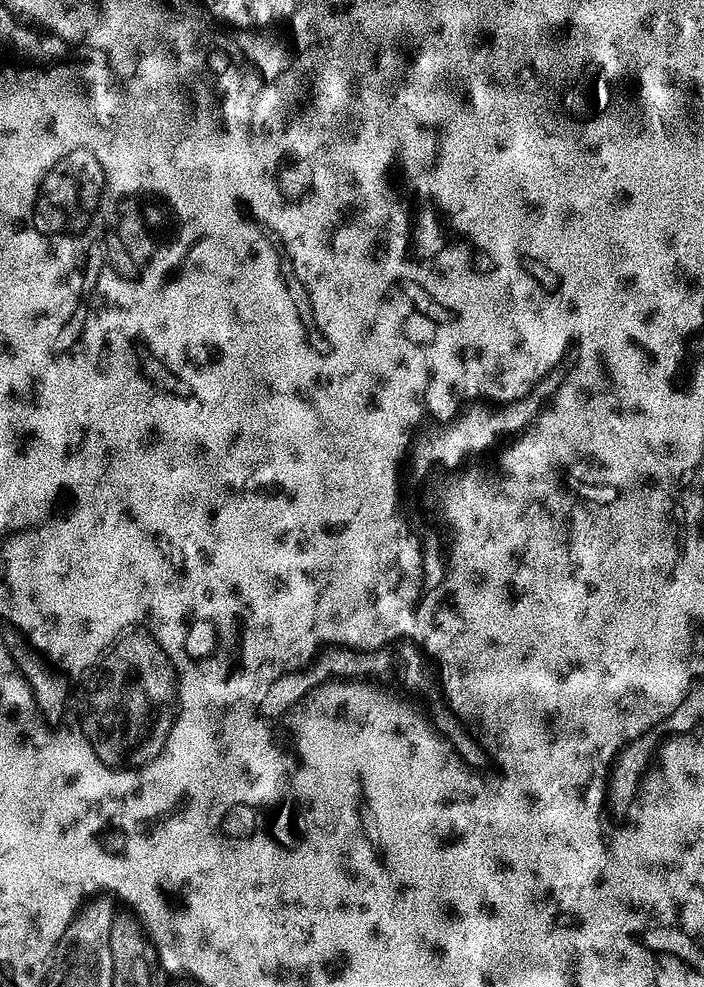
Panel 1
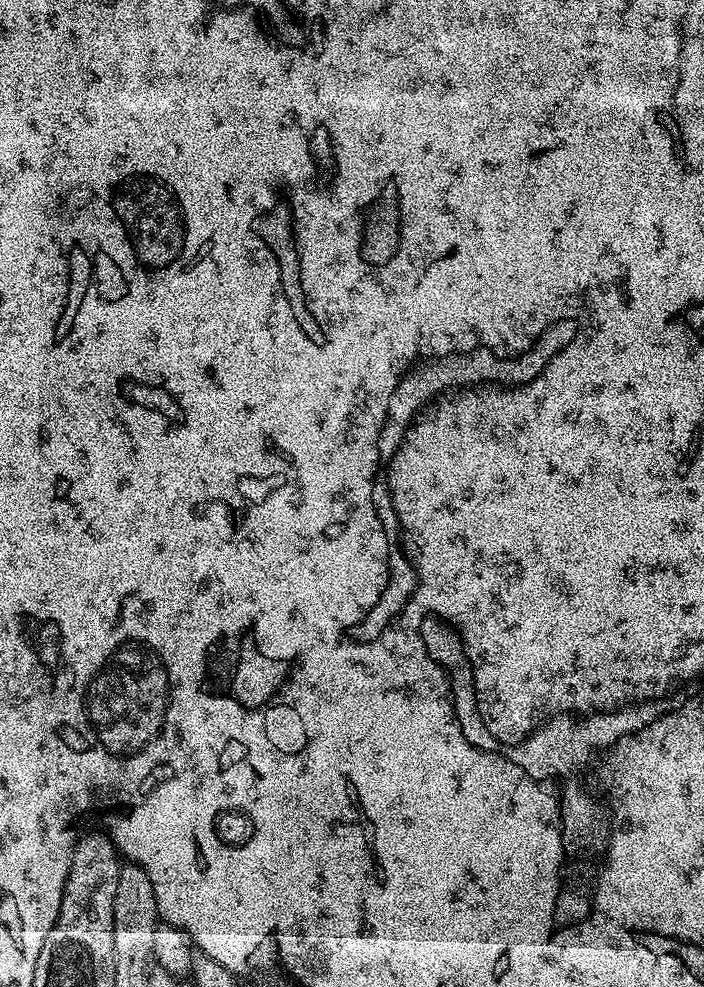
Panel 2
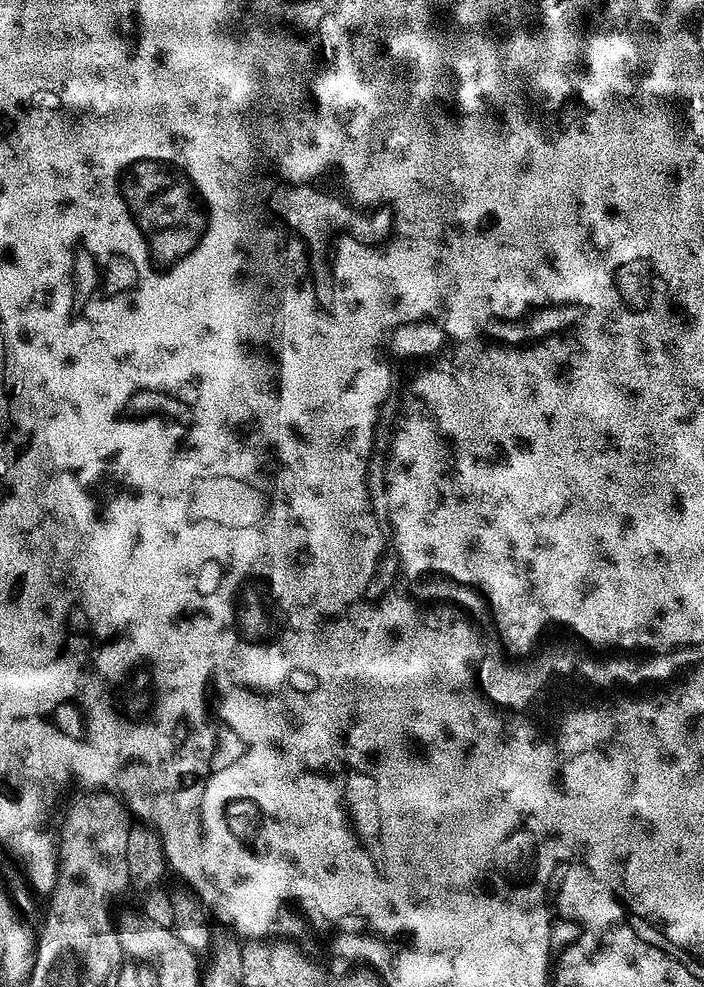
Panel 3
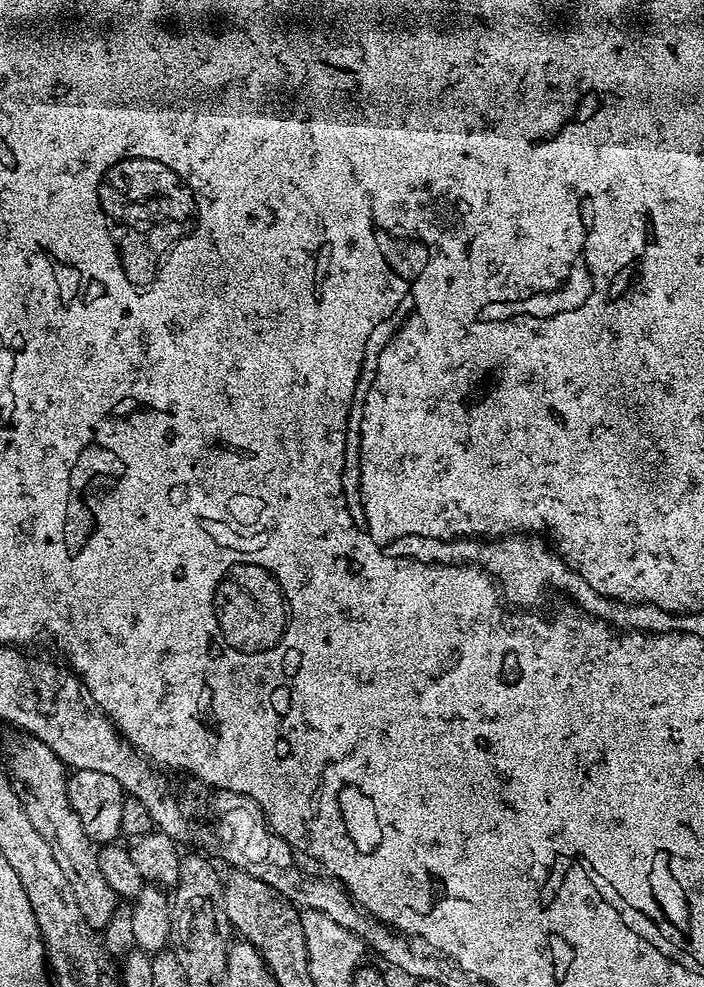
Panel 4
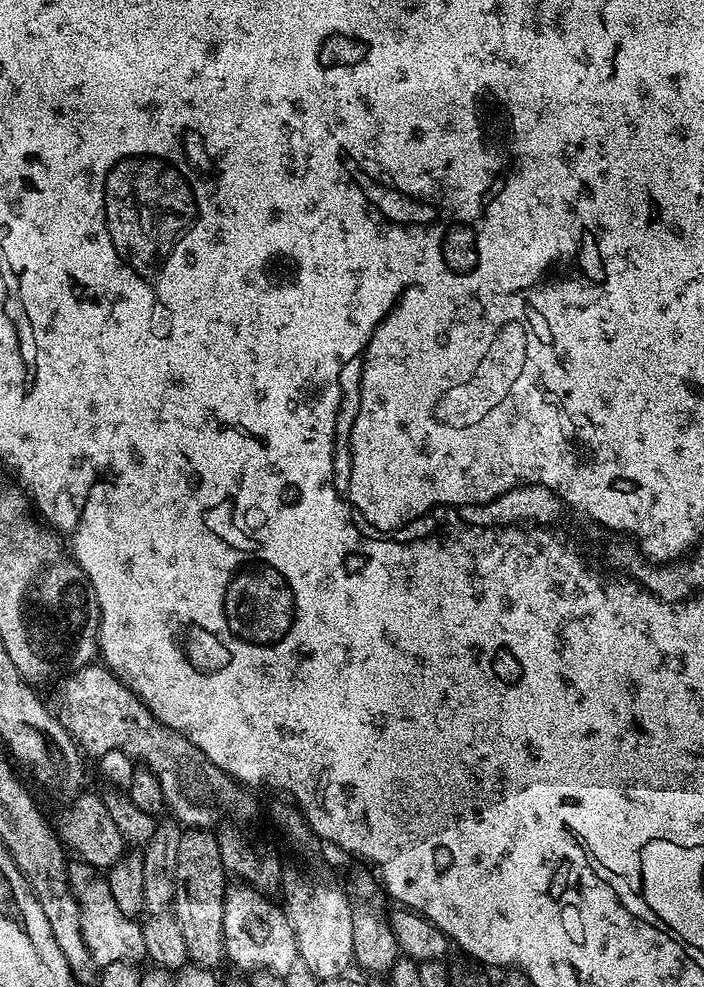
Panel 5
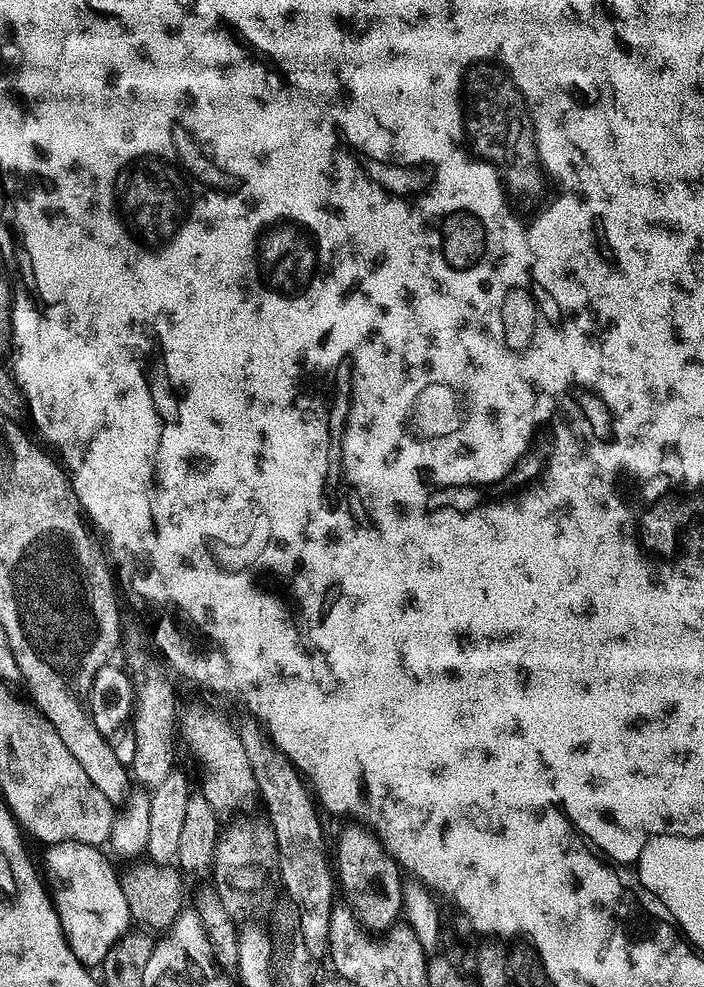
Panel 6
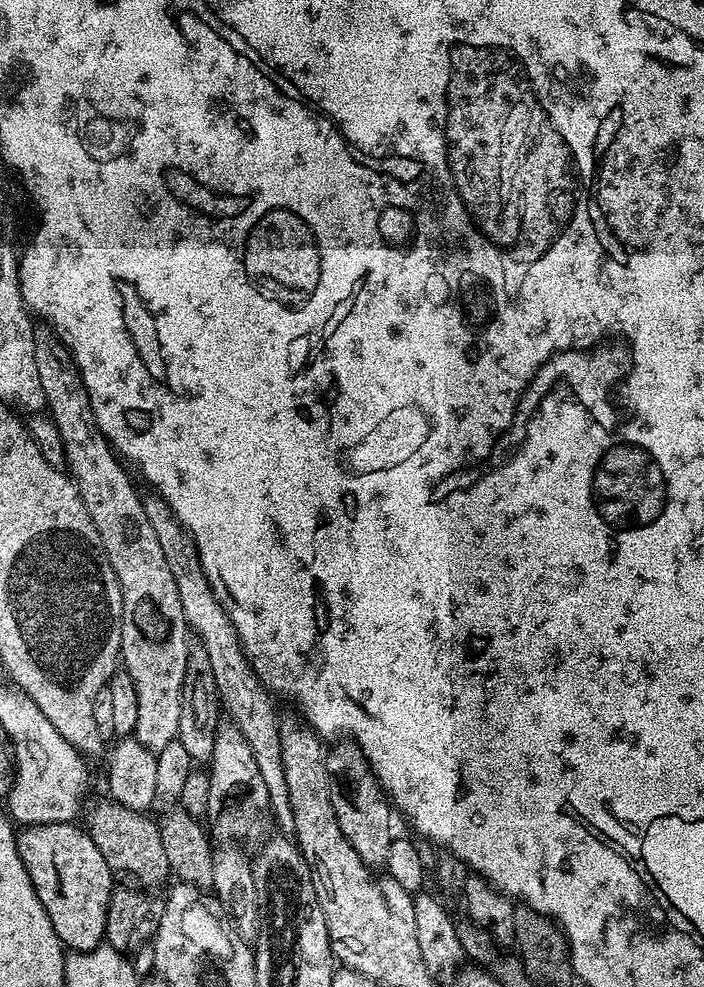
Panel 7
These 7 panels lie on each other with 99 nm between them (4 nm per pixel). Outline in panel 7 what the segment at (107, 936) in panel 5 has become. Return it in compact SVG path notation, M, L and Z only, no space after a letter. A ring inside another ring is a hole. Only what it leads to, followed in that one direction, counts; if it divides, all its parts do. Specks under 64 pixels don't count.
M79 823L34 825L25 827L16 837L16 845L20 851L22 862L30 874L30 882L46 910L50 914L50 922L54 922L54 934L58 934L65 949L74 952L89 952L99 948L104 940L108 904L112 900L114 873L102 858L102 850L94 846L90 834Z

